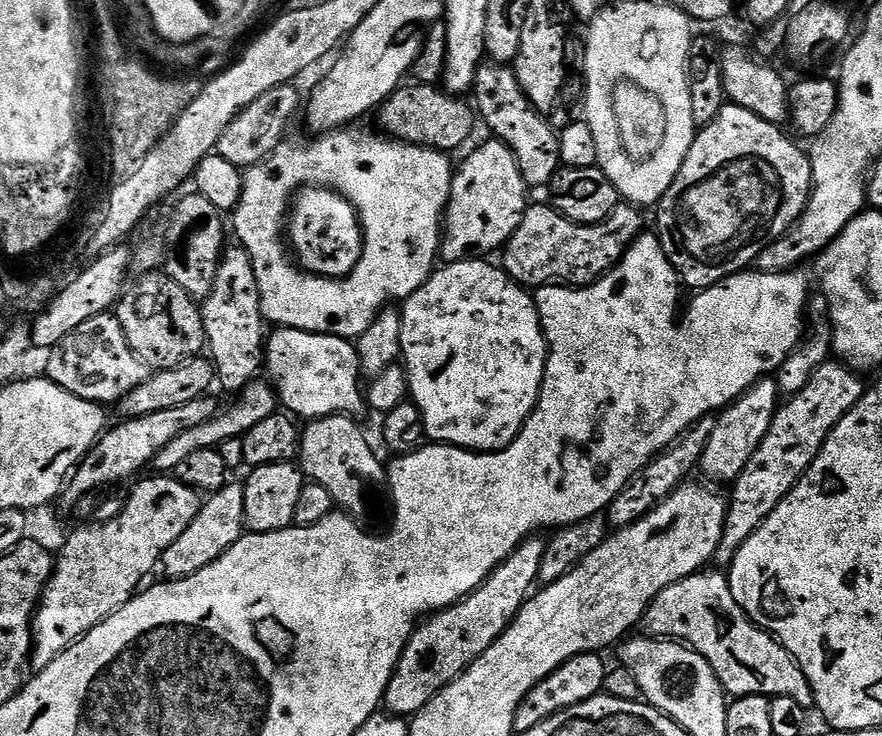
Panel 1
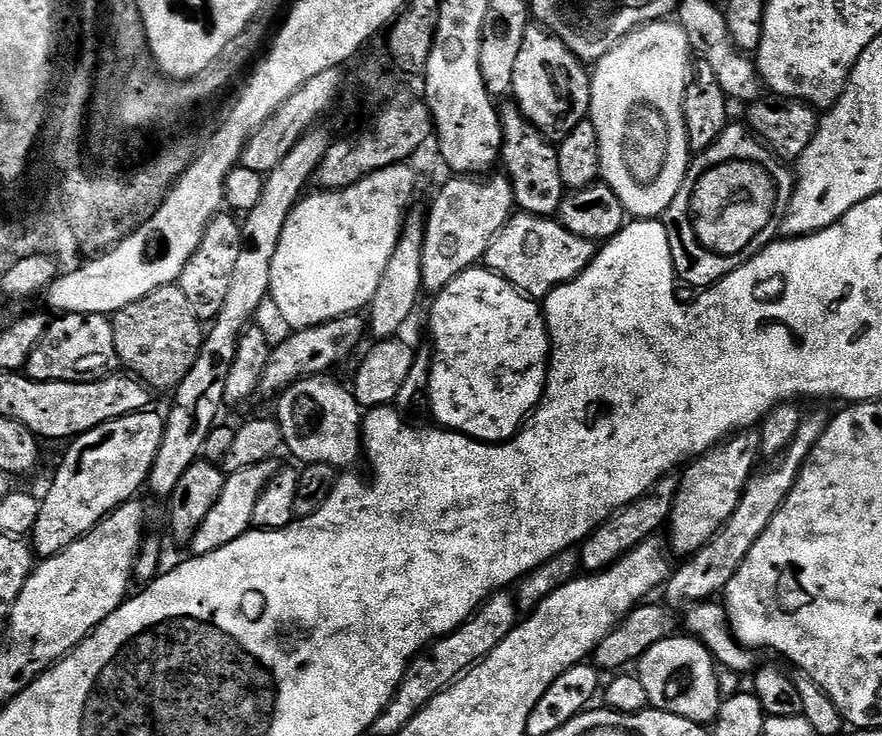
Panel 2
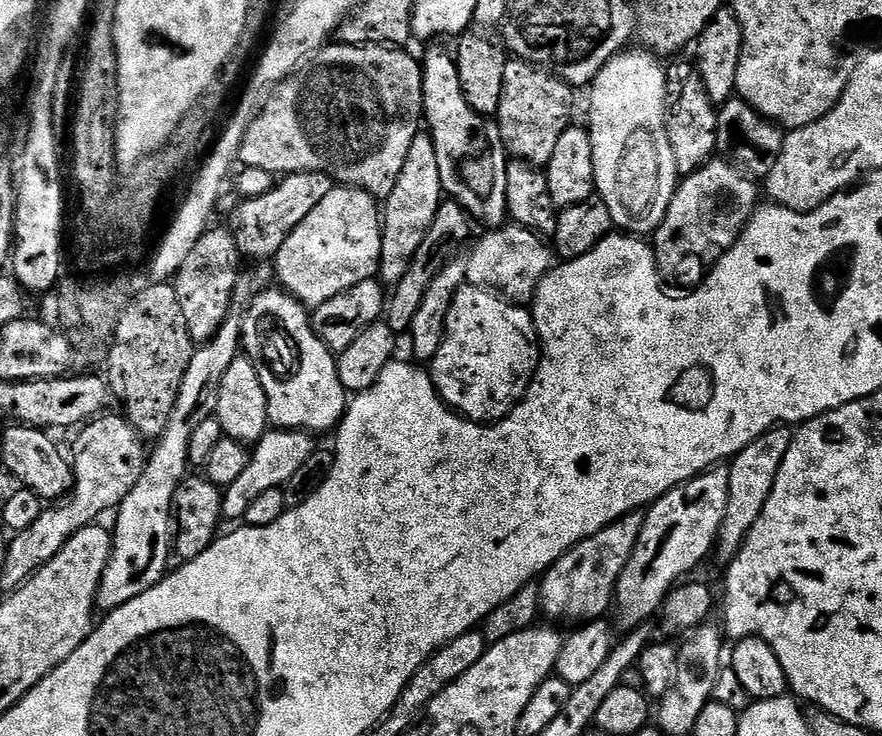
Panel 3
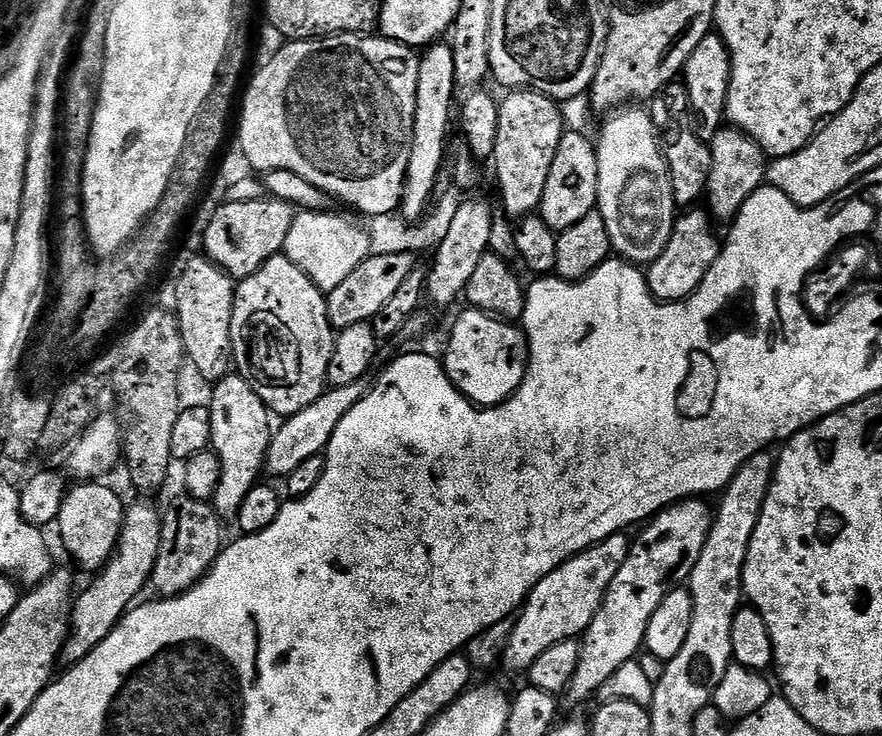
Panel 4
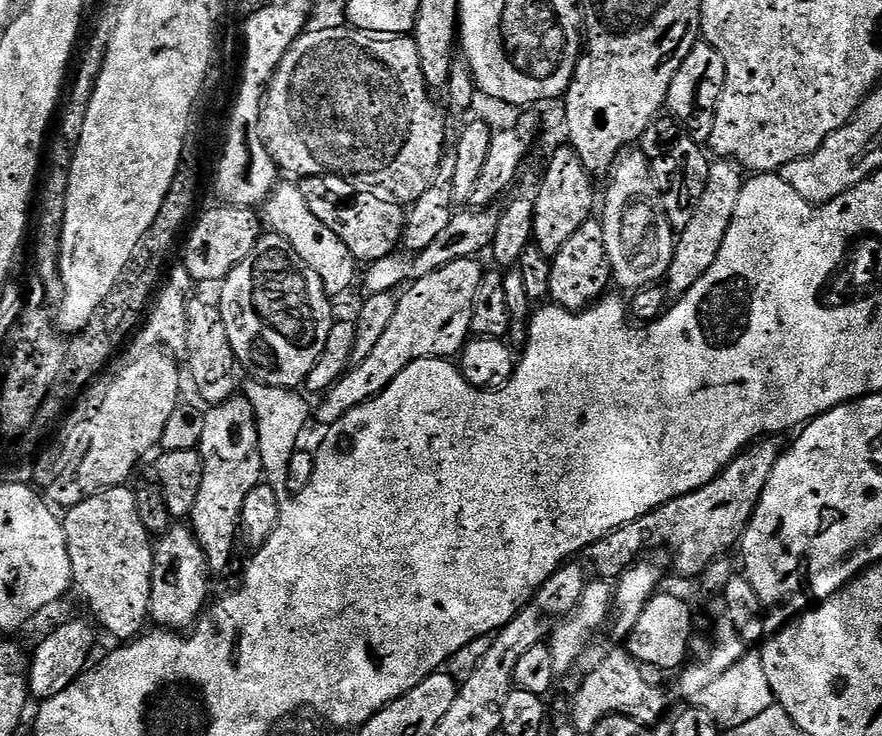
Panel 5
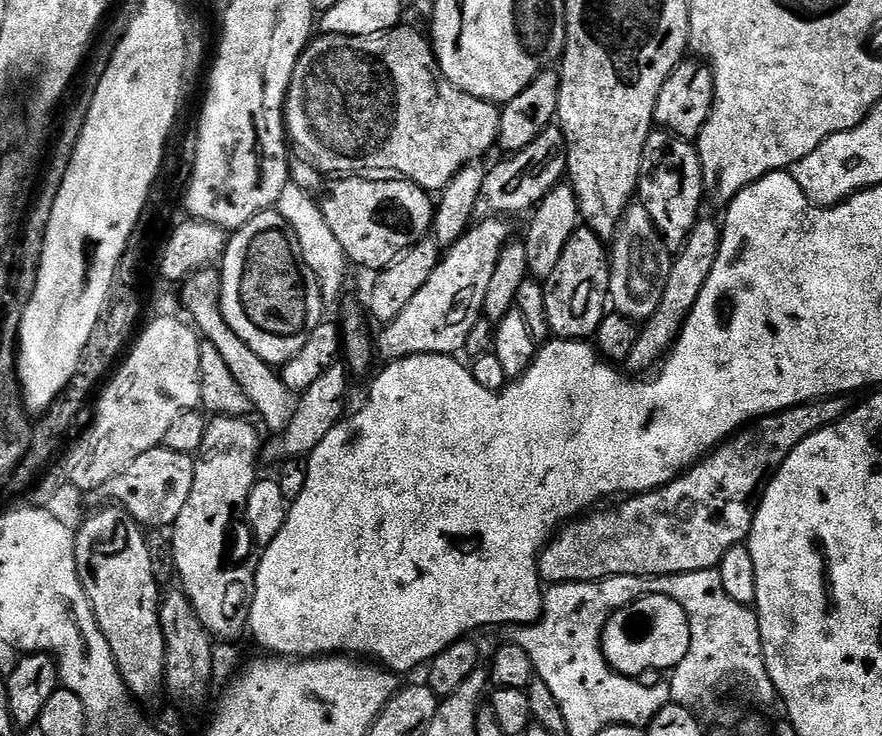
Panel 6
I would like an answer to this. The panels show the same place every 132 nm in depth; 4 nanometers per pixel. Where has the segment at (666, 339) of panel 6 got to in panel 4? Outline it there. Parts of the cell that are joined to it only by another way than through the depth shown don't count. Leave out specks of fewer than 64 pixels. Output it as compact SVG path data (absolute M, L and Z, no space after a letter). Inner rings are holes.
M731 126L721 127L720 132L710 142L710 147L712 165L706 193L706 208L713 221L731 222L736 219L746 198L750 198L750 194L754 194L765 183L770 160L762 146L754 142L754 138Z

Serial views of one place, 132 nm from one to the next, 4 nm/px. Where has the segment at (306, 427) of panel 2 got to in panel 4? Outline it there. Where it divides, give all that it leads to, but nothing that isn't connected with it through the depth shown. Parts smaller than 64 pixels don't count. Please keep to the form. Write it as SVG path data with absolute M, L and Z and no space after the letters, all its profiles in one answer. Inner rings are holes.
M288 256L267 257L258 271L237 283L232 315L234 368L250 382L269 413L293 416L323 394L335 341L325 293Z

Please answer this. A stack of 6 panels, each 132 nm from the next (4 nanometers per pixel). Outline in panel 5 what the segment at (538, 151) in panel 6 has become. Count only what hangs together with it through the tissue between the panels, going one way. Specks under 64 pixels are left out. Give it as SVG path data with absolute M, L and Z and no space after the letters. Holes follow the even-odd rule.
M489 206L483 210L470 210L453 215L450 226L446 231L438 234L426 250L415 254L393 254L386 258L378 258L374 263L367 265L362 272L362 284L364 280L364 292L370 296L382 296L395 293L403 289L414 280L426 278L426 274L434 274L434 270L442 270L442 266L450 266L450 262L459 260L471 260L479 257L479 252L487 253L494 242L494 234L498 234L498 222L500 212L495 207Z

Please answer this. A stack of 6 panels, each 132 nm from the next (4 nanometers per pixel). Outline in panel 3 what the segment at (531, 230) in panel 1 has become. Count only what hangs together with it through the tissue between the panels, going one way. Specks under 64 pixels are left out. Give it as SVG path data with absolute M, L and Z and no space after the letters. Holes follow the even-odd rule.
M511 222L505 223L503 228L494 228L483 234L485 236L480 241L475 241L476 249L467 259L467 283L478 290L501 296L511 304L531 305L536 299L542 278L546 278L554 267L553 245L529 228Z

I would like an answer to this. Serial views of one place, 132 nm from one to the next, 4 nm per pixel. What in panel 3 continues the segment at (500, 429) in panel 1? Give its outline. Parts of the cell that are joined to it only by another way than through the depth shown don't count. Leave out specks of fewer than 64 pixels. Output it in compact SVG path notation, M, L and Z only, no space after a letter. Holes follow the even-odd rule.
M465 286L458 290L458 294L452 303L452 309L448 315L446 322L446 330L444 331L444 341L438 350L438 354L430 361L430 375L433 382L436 384L436 395L452 409L453 412L460 413L466 420L474 420L481 424L493 425L509 416L516 408L516 405L523 400L528 392L529 386L532 384L532 379L536 376L536 369L540 366L540 341L536 335L536 322L532 318L531 311L527 307L511 304L503 300L501 296L490 294L486 290L478 290L471 286Z

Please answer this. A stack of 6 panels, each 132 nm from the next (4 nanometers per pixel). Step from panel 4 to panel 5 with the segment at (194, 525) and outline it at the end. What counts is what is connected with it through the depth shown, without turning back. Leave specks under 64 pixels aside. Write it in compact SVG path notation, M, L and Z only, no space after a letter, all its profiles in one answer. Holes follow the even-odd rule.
M184 522L173 523L154 544L148 611L151 623L157 629L181 634L195 629L196 623L210 604L208 591L211 590L212 584L208 581L208 576L210 577L208 559L191 527Z

